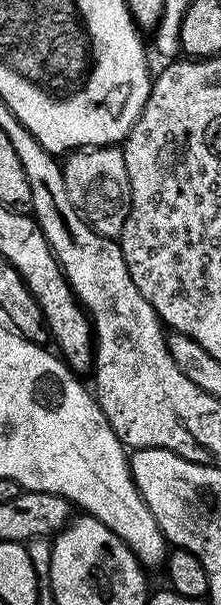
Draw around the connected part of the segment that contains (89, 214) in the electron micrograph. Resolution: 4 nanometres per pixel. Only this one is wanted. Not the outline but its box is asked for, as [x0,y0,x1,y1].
[63,146,131,238]

